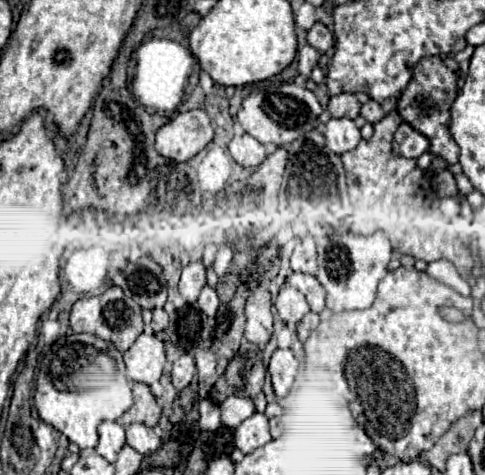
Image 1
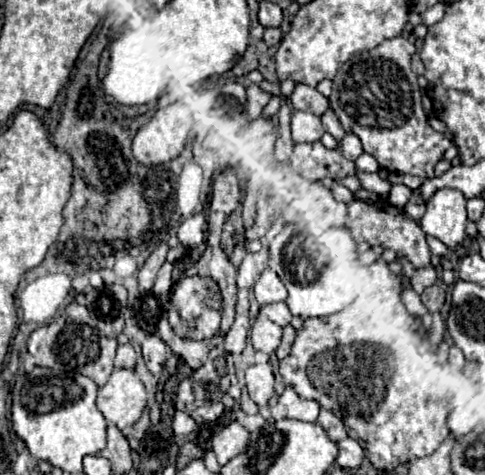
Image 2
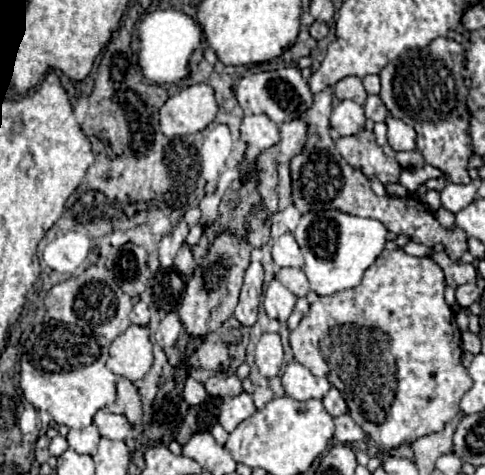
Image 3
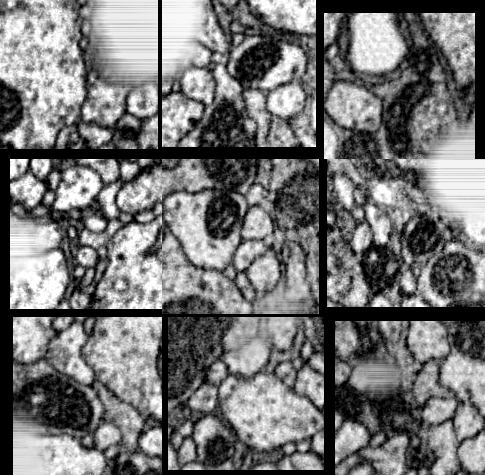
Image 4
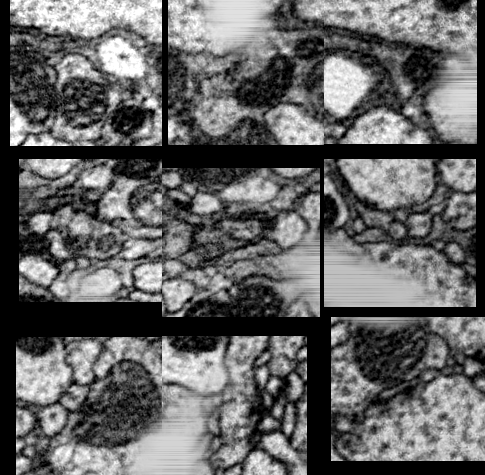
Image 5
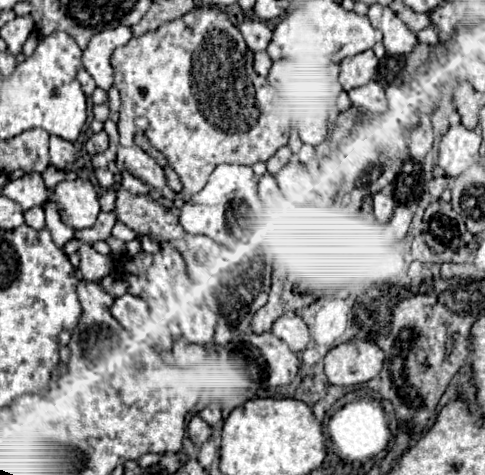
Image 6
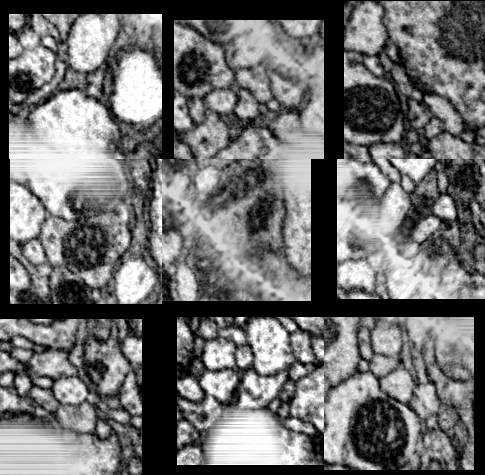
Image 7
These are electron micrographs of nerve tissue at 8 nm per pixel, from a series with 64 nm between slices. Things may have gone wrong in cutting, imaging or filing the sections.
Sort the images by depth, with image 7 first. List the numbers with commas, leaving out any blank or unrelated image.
7, 2, 5, 3, 4, 6, 1

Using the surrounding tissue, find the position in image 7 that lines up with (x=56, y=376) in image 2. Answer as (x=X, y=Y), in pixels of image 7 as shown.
(x=93, y=212)

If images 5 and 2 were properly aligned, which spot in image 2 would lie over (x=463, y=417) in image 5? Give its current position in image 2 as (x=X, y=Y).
(x=466, y=40)

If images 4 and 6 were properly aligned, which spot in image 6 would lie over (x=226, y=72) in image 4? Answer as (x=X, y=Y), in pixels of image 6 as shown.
(x=222, y=345)

